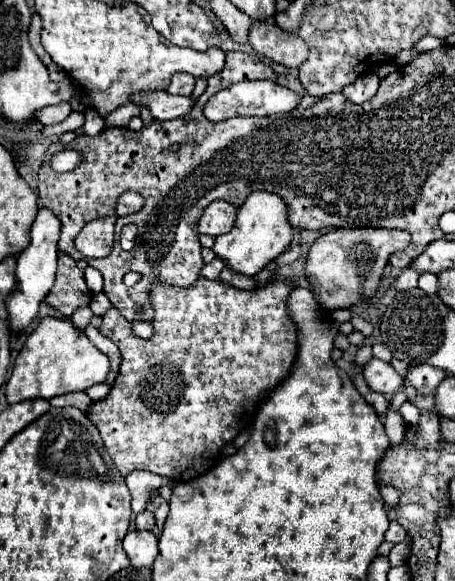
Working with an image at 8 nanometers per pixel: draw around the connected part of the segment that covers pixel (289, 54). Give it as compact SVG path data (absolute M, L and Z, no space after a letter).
M271 20L251 24L249 44L259 56L283 64L287 68L299 68L309 54L307 44L299 36L281 30Z

